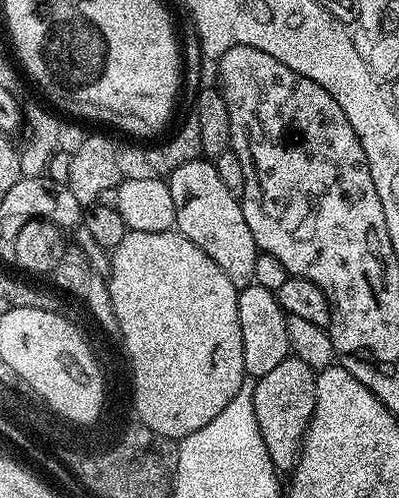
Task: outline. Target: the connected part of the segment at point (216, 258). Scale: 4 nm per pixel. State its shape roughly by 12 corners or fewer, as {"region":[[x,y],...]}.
{"region":[[214,160],[169,175],[175,229],[238,290],[259,248]]}

